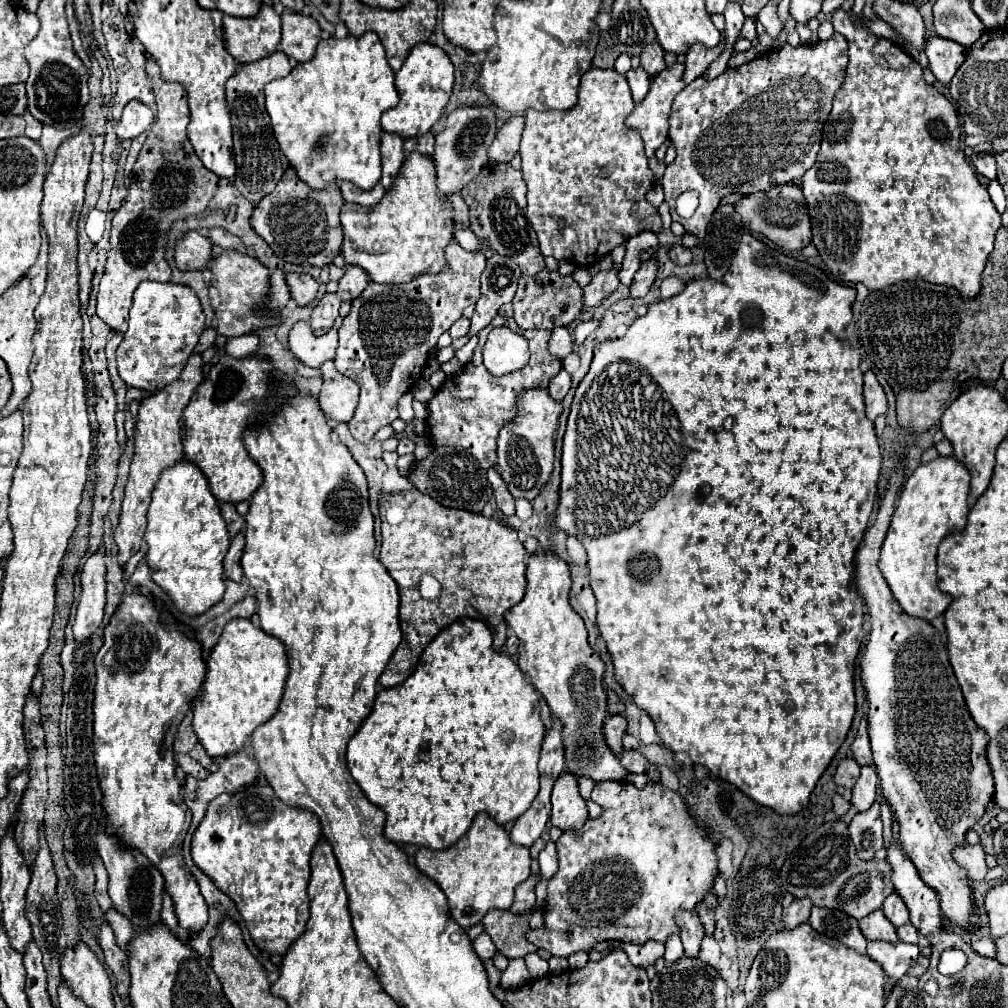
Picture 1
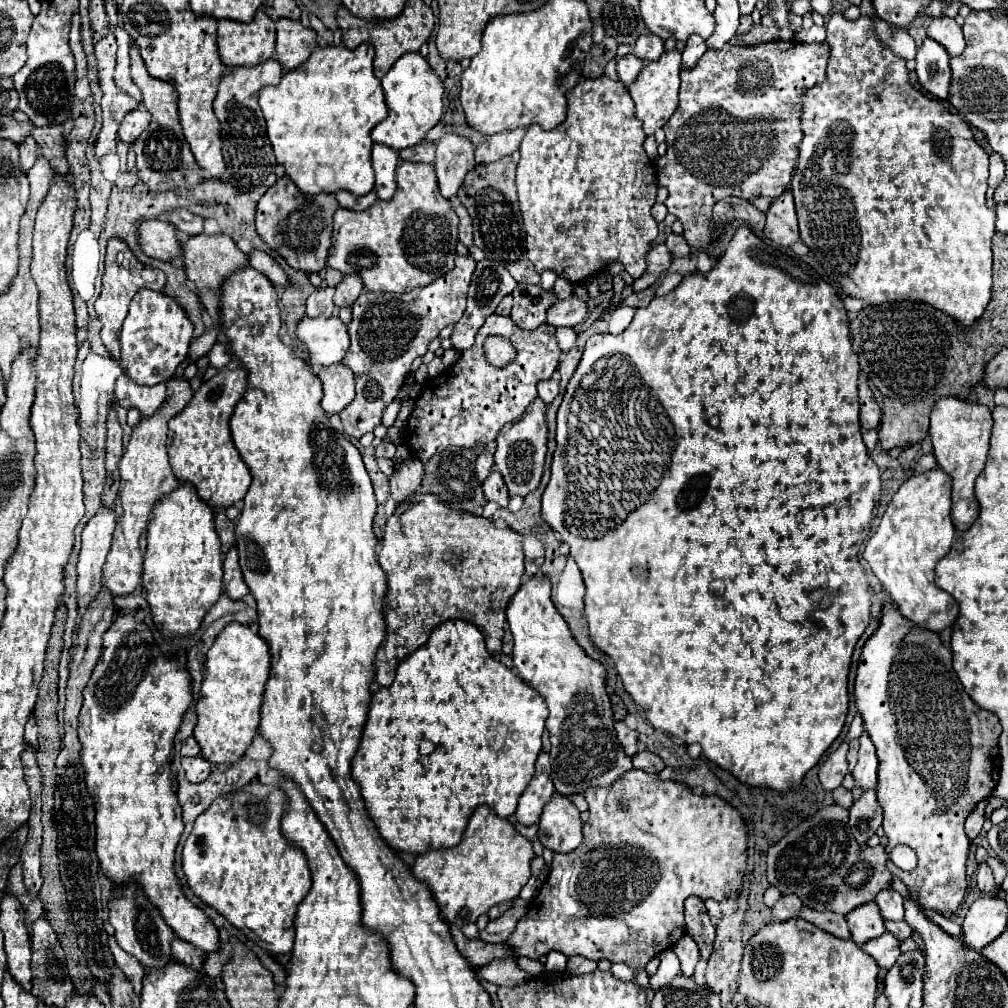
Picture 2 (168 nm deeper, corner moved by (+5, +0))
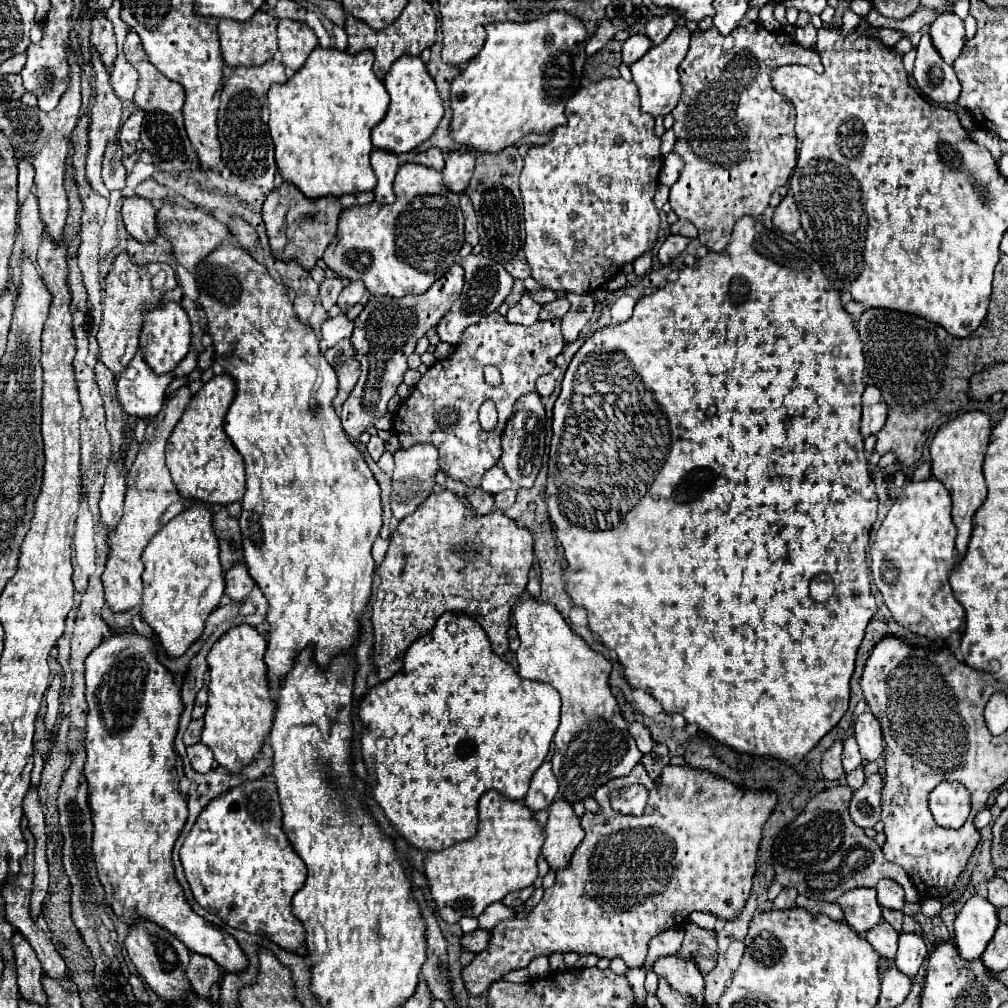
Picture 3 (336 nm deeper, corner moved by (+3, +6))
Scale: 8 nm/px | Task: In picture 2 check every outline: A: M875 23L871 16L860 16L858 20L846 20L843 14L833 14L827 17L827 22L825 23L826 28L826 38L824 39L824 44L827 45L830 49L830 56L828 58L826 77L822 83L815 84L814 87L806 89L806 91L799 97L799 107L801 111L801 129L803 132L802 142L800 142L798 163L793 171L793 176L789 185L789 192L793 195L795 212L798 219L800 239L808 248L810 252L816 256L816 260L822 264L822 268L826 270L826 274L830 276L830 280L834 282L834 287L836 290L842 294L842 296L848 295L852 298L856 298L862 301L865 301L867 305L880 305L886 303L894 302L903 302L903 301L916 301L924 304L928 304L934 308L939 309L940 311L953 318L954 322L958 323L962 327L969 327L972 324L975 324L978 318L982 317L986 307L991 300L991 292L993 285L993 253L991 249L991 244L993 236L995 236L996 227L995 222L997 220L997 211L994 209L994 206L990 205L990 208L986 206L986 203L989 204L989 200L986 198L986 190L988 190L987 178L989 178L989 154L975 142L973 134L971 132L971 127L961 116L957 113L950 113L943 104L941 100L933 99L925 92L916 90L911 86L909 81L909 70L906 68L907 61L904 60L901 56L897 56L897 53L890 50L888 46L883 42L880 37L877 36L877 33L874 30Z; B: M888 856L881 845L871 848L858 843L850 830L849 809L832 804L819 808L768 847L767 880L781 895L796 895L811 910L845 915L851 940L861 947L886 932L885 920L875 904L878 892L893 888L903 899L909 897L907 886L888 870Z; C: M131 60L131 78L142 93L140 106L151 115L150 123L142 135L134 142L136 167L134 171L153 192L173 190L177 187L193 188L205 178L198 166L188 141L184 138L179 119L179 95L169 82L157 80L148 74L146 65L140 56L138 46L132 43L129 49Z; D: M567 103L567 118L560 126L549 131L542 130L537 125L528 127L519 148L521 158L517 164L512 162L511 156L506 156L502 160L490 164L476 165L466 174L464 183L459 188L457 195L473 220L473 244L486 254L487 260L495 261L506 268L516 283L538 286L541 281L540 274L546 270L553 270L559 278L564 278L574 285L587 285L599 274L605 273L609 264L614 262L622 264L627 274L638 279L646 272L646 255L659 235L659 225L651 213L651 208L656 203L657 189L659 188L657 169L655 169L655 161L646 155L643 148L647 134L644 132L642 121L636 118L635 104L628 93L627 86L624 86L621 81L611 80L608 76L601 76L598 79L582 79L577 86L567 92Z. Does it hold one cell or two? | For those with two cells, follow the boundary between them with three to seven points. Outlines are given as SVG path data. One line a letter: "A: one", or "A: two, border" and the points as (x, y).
A: one
B: two, border (874, 901), (870, 900), (860, 903), (844, 914)
C: one
D: two, border (517, 164), (514, 184), (521, 213), (522, 233), (525, 236), (525, 256), (539, 274)

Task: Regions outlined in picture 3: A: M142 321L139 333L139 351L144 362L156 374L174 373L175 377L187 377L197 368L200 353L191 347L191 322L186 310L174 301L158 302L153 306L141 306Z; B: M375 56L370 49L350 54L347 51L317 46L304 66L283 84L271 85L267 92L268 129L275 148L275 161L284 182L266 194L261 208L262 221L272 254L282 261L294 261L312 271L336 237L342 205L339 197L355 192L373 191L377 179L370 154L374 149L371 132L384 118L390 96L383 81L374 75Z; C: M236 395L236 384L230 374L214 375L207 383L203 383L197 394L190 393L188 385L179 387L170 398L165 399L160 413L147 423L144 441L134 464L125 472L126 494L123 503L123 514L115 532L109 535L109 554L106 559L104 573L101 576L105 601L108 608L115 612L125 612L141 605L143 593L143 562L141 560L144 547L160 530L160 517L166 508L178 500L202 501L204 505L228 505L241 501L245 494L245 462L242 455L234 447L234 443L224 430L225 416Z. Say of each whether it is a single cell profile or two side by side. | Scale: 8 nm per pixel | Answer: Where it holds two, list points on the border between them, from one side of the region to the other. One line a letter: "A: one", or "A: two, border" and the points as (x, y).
A: two, border (190, 346), (182, 359), (173, 372)
B: two, border (284, 181), (291, 181), (305, 196), (310, 198), (322, 195), (335, 195), (338, 197)
C: two, border (193, 395), (169, 433), (164, 450), (164, 459), (171, 480), (183, 499)

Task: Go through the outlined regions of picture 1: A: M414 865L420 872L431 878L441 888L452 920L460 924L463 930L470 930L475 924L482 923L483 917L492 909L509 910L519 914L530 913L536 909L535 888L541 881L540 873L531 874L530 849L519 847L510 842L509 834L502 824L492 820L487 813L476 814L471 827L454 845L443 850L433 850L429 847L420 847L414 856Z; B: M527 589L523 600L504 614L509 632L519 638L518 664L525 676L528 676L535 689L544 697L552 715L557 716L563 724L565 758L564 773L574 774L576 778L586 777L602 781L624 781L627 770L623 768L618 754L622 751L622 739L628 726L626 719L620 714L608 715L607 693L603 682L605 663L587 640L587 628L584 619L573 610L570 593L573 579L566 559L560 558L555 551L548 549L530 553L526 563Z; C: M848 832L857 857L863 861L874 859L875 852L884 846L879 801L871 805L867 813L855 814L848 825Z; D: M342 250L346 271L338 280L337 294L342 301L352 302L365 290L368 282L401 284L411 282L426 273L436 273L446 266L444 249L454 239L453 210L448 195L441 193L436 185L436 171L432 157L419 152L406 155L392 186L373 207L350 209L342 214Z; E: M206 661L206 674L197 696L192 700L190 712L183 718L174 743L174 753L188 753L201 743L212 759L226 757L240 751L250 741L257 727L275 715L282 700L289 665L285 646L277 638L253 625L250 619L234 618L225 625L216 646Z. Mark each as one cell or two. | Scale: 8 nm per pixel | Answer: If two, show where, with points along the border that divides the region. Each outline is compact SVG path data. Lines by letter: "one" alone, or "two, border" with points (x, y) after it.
A: two, border (531, 874), (513, 890), (513, 900), (510, 908)
B: two, border (608, 715), (601, 725), (603, 741), (617, 755)
C: one
D: two, border (346, 265), (358, 265), (370, 279)
E: two, border (190, 712), (192, 713), (191, 726), (198, 742)

